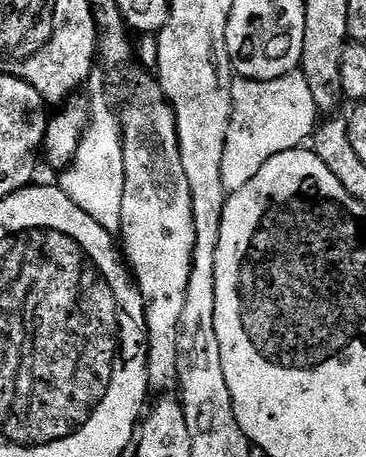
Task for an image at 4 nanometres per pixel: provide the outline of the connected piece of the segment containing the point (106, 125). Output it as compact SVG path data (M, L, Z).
M103 89L95 93L95 103L93 101L90 106L91 119L77 147L77 155L71 164L62 170L61 188L73 203L77 203L77 207L81 207L81 211L85 211L85 215L101 223L107 233L115 235L121 227L121 199L125 195L123 128L108 90Z

